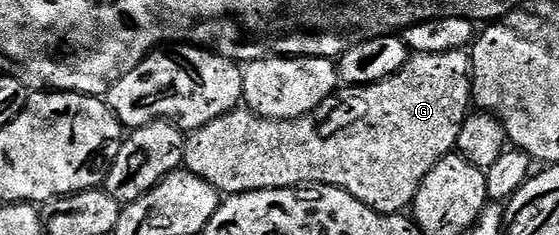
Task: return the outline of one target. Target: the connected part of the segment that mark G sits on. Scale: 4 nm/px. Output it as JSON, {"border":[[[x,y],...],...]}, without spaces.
{"border":[[[467,51],[418,52],[409,55],[402,70],[373,84],[349,87],[345,91],[348,93],[331,105],[333,108],[321,124],[316,124],[317,117],[312,114],[296,120],[275,120],[260,116],[247,106],[237,106],[187,133],[183,167],[213,182],[280,182],[283,176],[296,176],[313,168],[316,172],[337,172],[345,176],[347,183],[357,184],[352,186],[365,197],[408,202],[415,197],[418,186],[432,167],[456,148],[462,122],[470,114],[468,104],[473,103],[471,74],[472,58]]]}

